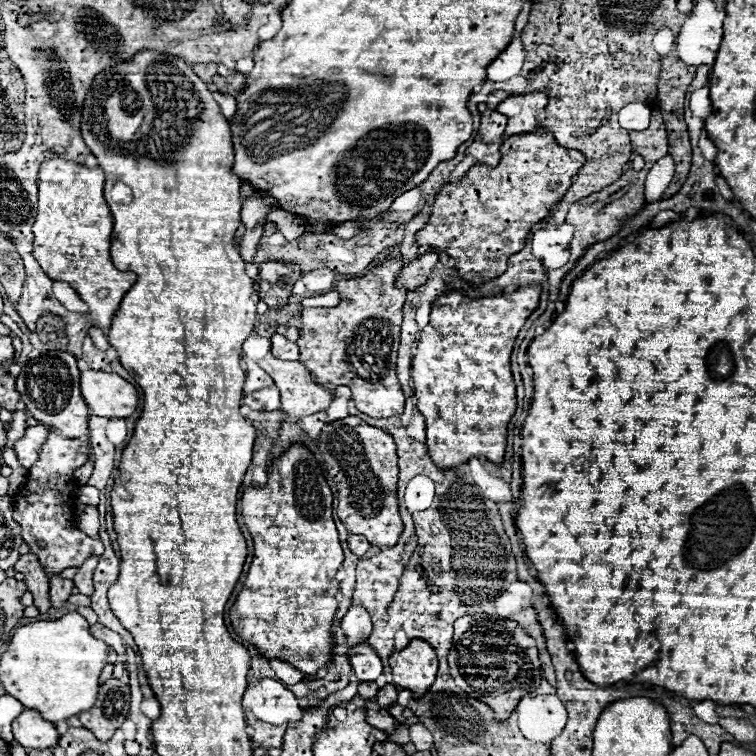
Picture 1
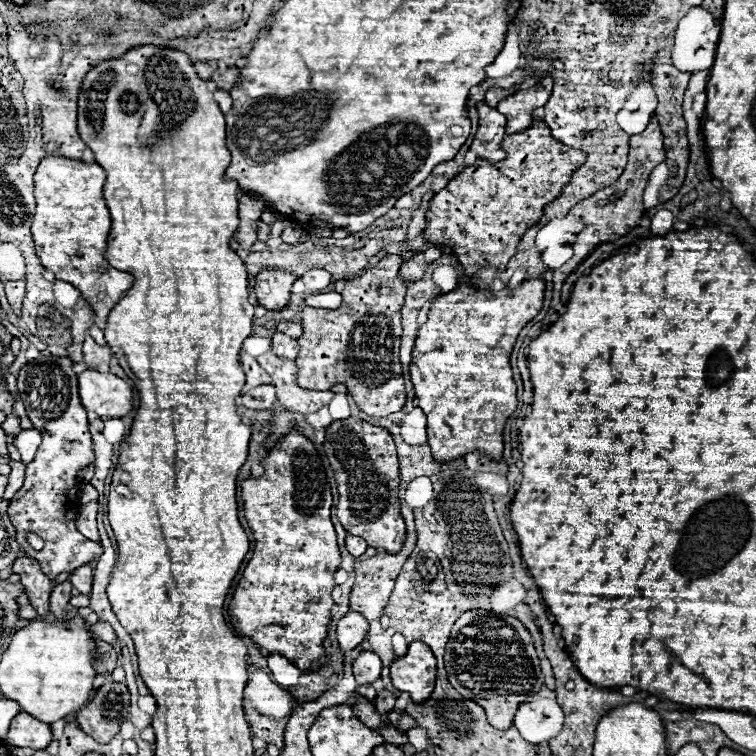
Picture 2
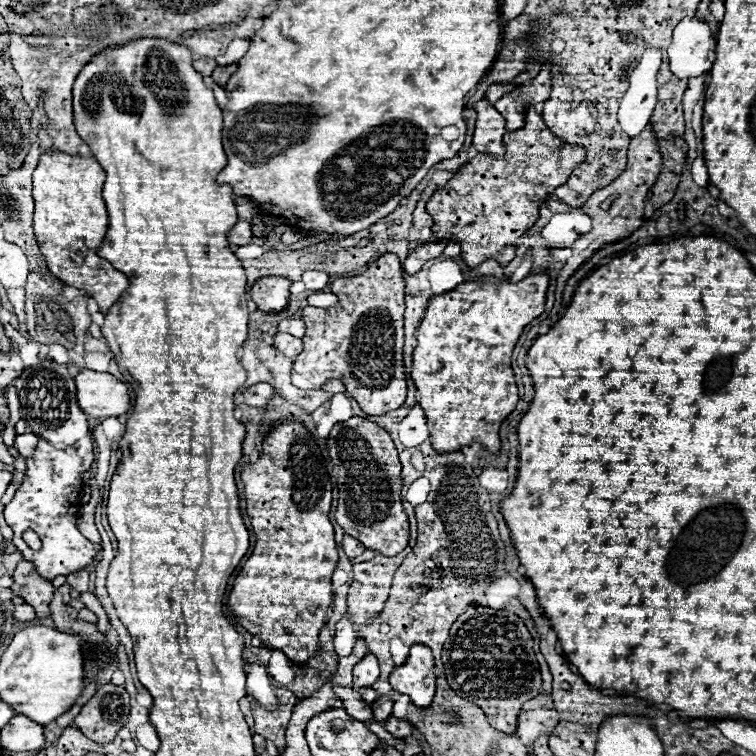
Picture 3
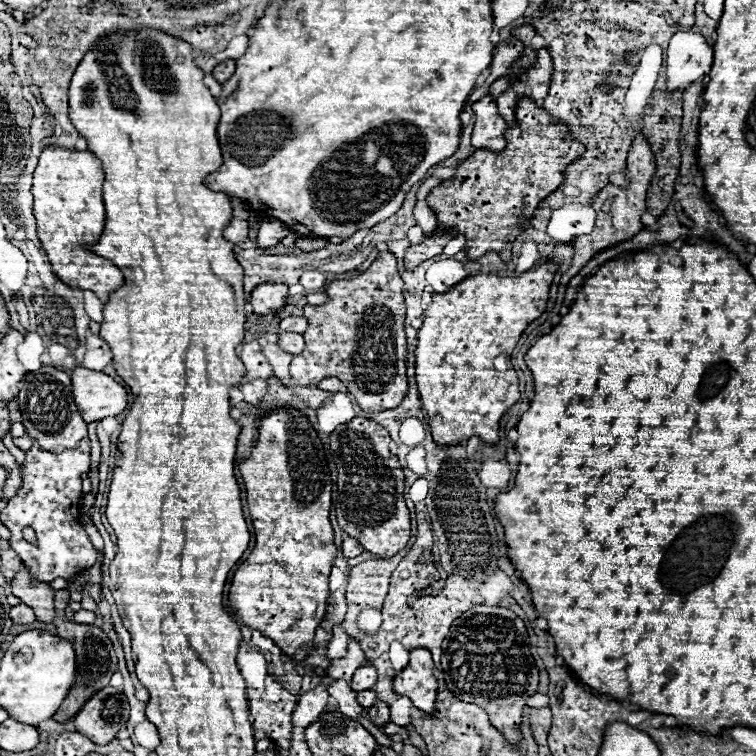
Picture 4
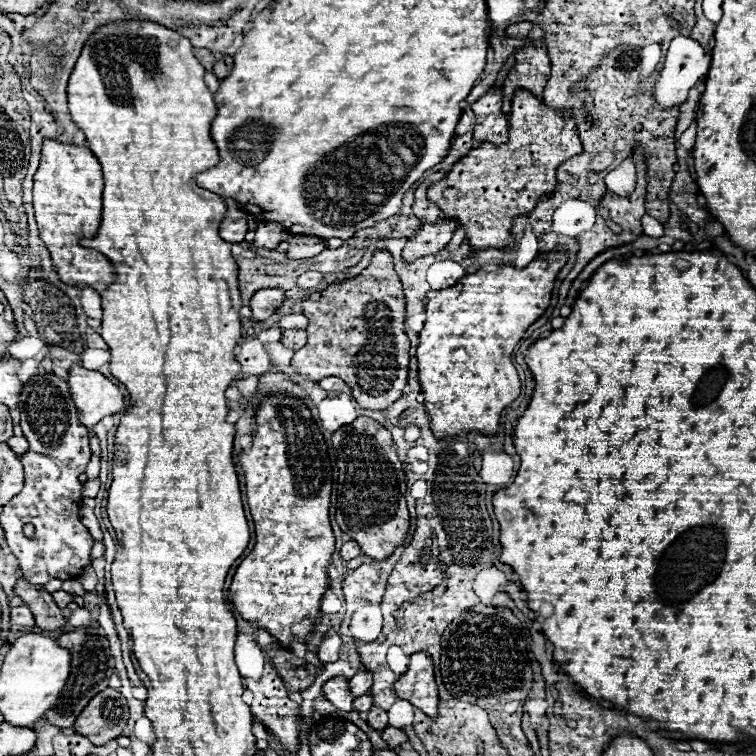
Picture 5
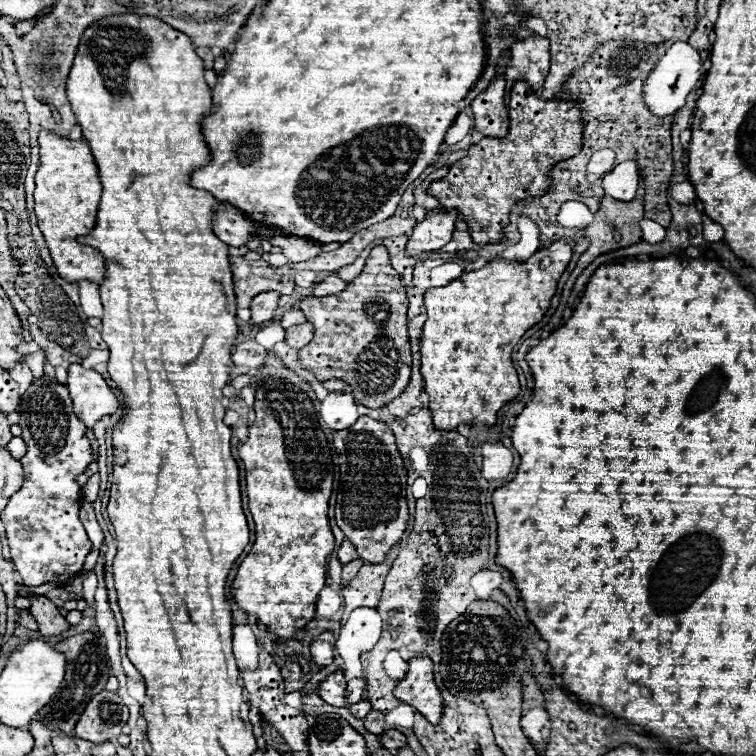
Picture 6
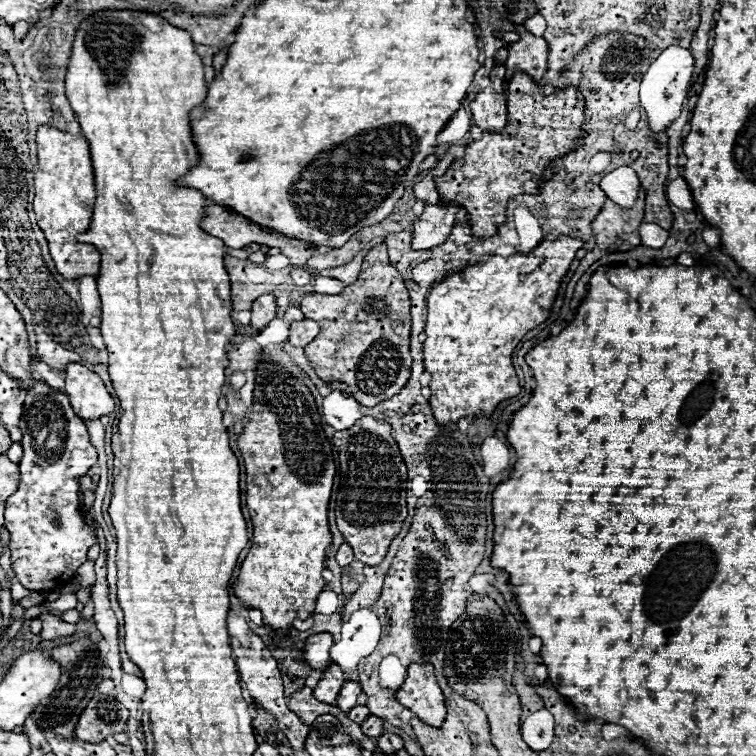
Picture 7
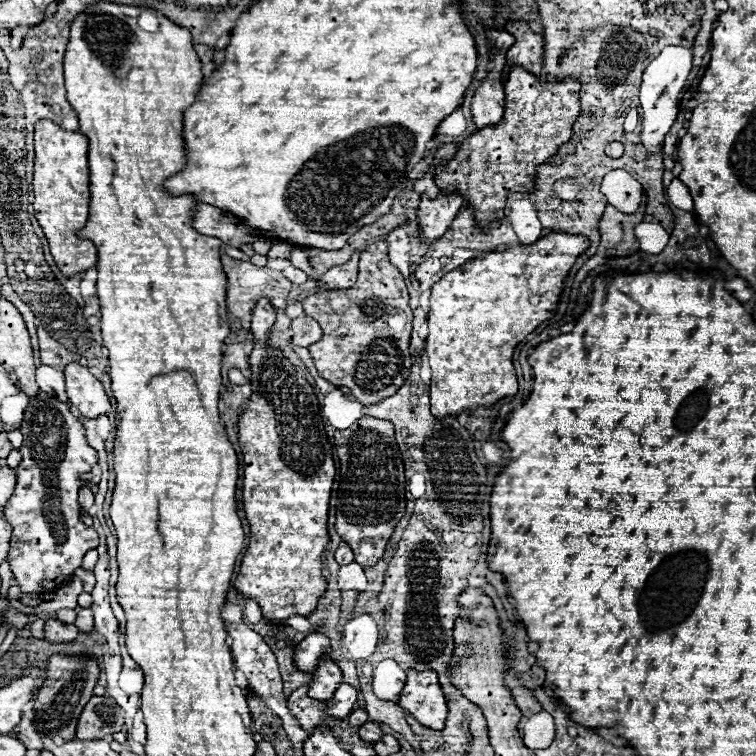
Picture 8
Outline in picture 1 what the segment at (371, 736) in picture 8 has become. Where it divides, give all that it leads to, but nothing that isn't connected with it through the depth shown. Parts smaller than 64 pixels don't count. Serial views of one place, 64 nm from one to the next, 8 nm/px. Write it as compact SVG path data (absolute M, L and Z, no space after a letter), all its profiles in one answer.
M386 684L384 688L378 690L376 694L376 702L380 704L380 708L390 708L394 702L396 702L396 696L398 696L398 690L394 684Z

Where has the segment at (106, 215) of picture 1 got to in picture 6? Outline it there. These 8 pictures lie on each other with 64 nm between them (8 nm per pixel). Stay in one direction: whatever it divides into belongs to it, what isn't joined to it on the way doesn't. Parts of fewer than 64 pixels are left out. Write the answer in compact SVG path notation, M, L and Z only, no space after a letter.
M40 132L40 166L36 172L36 192L34 192L34 212L38 218L38 228L50 248L54 266L62 280L66 282L104 282L104 256L92 248L76 242L76 236L92 232L96 226L96 214L102 194L102 184L98 176L98 166L84 140L74 142L60 138L52 132Z

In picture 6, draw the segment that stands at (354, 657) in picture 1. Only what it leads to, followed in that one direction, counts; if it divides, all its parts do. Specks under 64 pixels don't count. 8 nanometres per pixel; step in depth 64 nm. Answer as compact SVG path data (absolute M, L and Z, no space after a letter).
M356 678L356 680L348 680L348 704L354 704L358 700L362 700L362 694L364 694L364 688L366 688L366 680L364 678Z

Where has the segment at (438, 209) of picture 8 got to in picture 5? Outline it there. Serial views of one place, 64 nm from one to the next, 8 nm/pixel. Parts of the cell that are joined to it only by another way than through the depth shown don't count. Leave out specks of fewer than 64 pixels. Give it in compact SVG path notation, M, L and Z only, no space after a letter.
M454 220L424 224L420 228L418 236L414 236L406 242L406 248L402 250L402 258L408 260L408 264L412 264L414 260L418 260L422 256L438 254L450 242L456 228L458 228L458 224Z

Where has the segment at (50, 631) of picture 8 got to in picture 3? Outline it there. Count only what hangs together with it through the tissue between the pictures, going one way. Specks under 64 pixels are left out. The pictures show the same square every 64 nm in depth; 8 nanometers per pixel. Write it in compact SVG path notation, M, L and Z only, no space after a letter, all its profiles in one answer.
M20 560L14 568L14 586L16 596L22 596L26 604L34 606L36 616L48 618L50 616L50 600L54 594L54 586L50 580L44 580L42 576L36 576L36 568L32 568L32 562Z

